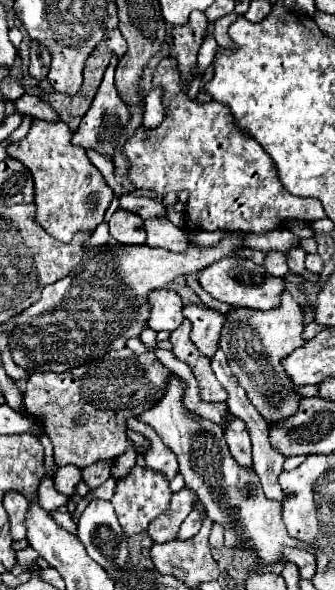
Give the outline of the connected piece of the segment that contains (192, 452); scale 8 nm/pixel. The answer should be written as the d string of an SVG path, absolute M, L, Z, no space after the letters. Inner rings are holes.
M176 375L168 377L168 385L162 399L152 409L142 413L138 419L150 425L162 437L162 441L176 453L180 463L180 473L184 475L186 485L196 491L198 499L206 509L206 515L214 523L220 523L226 529L224 533L226 547L254 549L264 563L274 563L284 559L282 547L298 547L310 553L316 551L312 545L294 541L286 533L280 515L282 505L266 499L258 475L254 471L242 469L234 461L234 457L228 451L222 427L210 419L190 415L190 411L182 403L182 385Z

